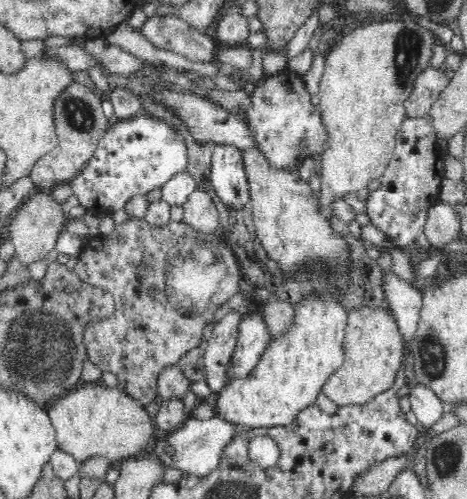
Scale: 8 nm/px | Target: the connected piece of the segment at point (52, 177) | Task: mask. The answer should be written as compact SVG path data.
M70 83L57 97L54 102L54 122L58 144L48 154L42 154L34 162L34 168L30 174L34 189L51 189L59 183L63 184L70 178L74 178L87 160L94 156L98 140L109 127L109 120L106 119L102 110L102 101L90 91L88 85Z

